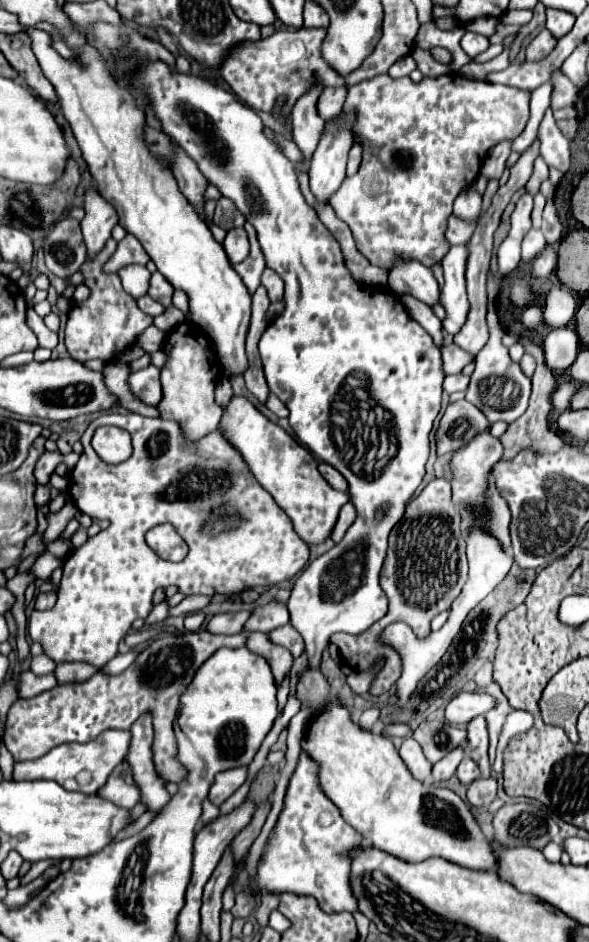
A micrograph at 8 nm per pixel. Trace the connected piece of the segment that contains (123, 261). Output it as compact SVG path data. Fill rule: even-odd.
M125 235L123 241L119 241L119 247L115 255L105 265L105 271L119 271L127 265L147 265L151 259L145 253L145 249L137 249L137 239L133 235Z

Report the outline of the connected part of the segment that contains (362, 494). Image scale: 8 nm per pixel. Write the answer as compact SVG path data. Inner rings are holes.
M157 61L157 63L149 63L145 69L133 71L129 77L121 79L131 93L135 95L135 99L139 101L139 105L143 107L143 99L149 99L149 105L155 109L157 119L161 121L163 129L167 135L171 135L171 139L175 139L185 153L199 165L201 173L207 177L209 183L213 183L225 197L229 197L237 209L245 215L247 221L251 221L257 229L257 237L261 243L261 249L265 253L267 259L267 267L271 267L273 271L277 271L281 275L281 279L285 281L285 311L281 313L281 317L277 317L275 321L269 323L269 327L265 329L261 341L259 341L259 353L261 353L261 361L263 361L263 369L265 369L265 379L269 383L269 389L287 405L289 409L289 423L293 427L293 431L297 433L299 441L303 445L309 447L309 451L313 451L315 457L319 457L321 461L333 465L349 483L349 493L351 493L351 501L357 509L357 519L355 523L349 527L349 531L345 533L345 537L333 547L329 549L325 555L317 557L313 563L309 563L309 567L299 575L299 579L293 585L291 597L287 601L287 609L291 613L291 625L301 633L303 641L305 641L305 653L309 659L309 669L319 669L321 667L321 655L329 645L329 637L337 631L343 633L363 633L367 627L371 627L373 621L381 619L387 611L387 599L385 593L379 587L379 569L383 565L385 559L385 549L387 549L387 537L389 531L393 529L393 525L401 519L405 505L409 503L411 495L415 493L415 489L419 487L423 475L425 475L425 463L429 457L429 433L433 427L433 421L441 409L441 383L445 379L445 373L441 371L441 351L437 349L437 345L433 343L431 335L405 311L405 307L399 303L397 297L389 297L389 293L381 291L379 287L371 287L371 285L363 285L357 283L349 269L343 263L343 255L339 249L339 243L335 241L335 237L325 229L325 225L319 221L317 211L313 211L313 207L309 207L299 191L299 183L295 177L295 165L275 147L267 141L267 137L263 135L263 123L259 119L259 115L247 107L245 103L237 101L229 91L225 91L219 85L201 81L195 75L185 75L185 73L171 73L171 69Z

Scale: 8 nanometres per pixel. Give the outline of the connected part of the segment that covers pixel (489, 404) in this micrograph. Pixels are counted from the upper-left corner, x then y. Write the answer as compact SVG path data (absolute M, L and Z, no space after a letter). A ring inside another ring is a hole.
M491 272L488 275L487 282L487 324L489 329L489 341L487 345L479 351L477 359L475 359L475 371L471 375L471 383L467 387L467 401L473 403L477 409L481 409L485 413L485 417L489 419L489 423L497 423L497 421L505 421L505 423L513 423L517 417L521 417L527 409L529 403L529 393L531 393L531 379L521 371L519 363L509 359L507 347L502 343L502 337L505 332L502 329L496 307L497 286Z

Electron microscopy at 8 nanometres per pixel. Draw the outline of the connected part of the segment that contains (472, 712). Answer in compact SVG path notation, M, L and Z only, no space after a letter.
M459 693L445 709L445 719L453 725L465 725L473 717L483 715L495 705L495 699L487 693Z

